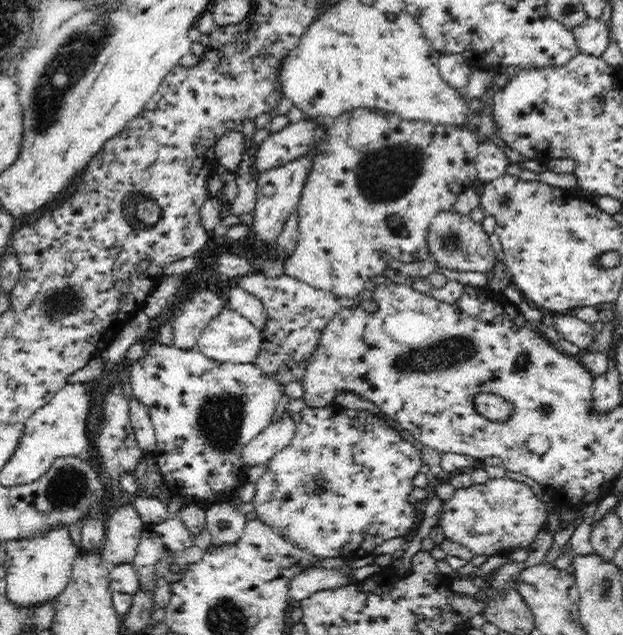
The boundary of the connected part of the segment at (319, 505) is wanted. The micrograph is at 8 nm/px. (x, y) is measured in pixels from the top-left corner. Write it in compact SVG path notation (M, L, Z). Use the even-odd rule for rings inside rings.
M332 404L326 407L307 406L301 412L302 419L297 422L292 443L269 461L266 472L255 482L256 494L252 501L258 513L257 518L273 529L277 529L290 544L319 559L341 558L350 562L350 560L377 554L381 550L391 548L403 541L404 536L416 522L415 506L413 501L408 499L408 495L411 494L412 486L417 482L417 477L420 475L421 454L418 448L402 439L398 433L384 423L382 418L366 411L347 409Z

